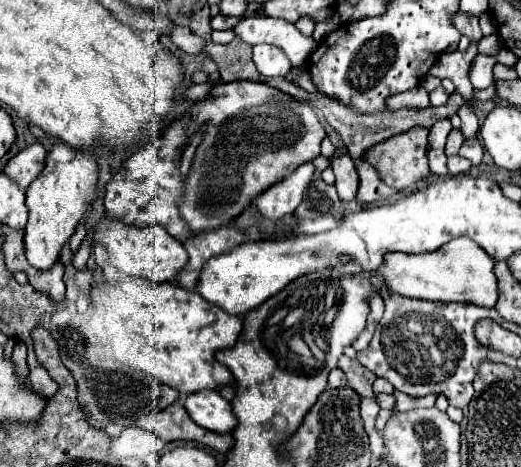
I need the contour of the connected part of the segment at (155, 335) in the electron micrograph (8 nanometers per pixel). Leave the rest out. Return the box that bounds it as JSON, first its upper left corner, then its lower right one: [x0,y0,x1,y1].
[91,270,243,434]

